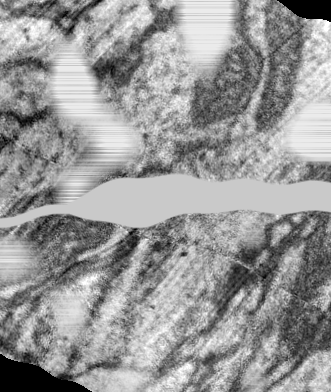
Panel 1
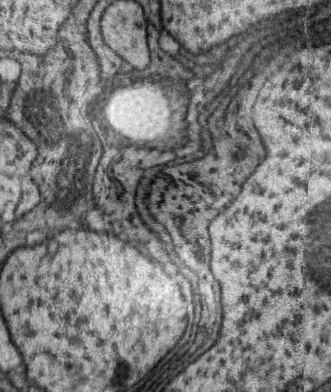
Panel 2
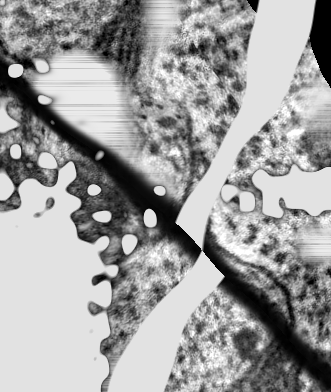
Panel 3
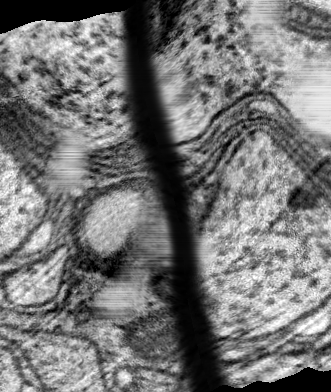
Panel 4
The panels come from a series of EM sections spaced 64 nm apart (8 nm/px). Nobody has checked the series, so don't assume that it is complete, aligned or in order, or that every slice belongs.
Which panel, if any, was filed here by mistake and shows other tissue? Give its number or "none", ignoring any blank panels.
1

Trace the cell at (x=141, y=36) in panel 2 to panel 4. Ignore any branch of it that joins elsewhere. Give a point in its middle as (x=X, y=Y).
(x=36, y=283)

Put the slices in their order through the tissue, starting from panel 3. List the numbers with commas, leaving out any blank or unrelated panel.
3, 4, 2

